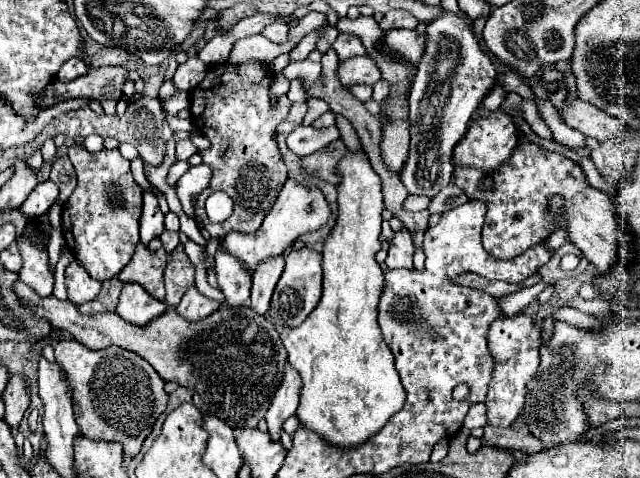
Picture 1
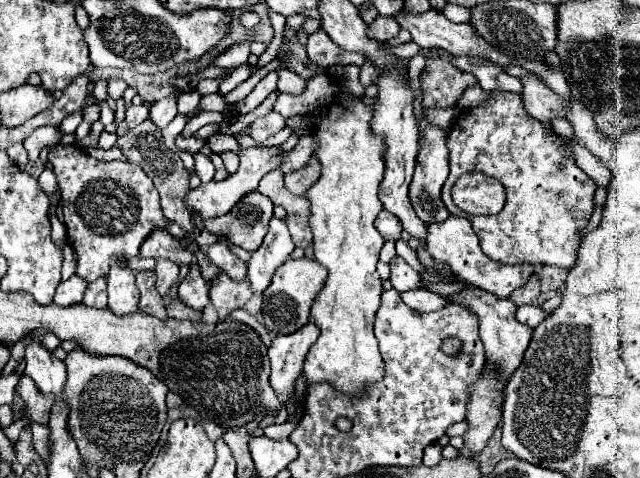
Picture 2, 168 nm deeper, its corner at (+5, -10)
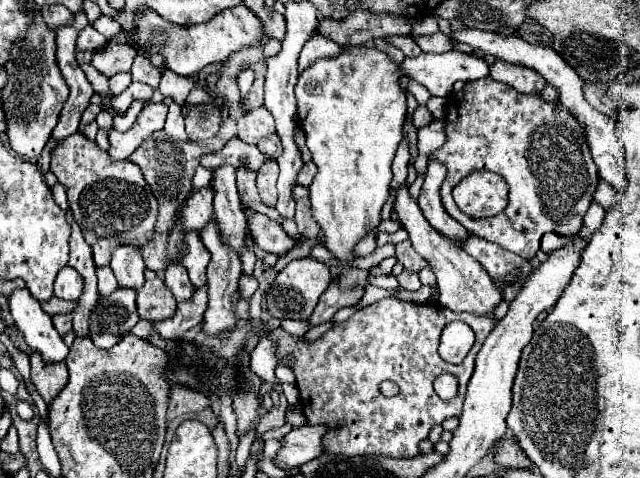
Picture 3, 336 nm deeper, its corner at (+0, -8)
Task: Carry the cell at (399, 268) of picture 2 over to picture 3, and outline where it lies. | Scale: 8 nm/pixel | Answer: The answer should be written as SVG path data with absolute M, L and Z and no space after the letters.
M404 271L402 275L398 275L398 283L400 283L402 289L408 289L408 291L418 291L422 287L418 275L416 273L408 273L408 271Z

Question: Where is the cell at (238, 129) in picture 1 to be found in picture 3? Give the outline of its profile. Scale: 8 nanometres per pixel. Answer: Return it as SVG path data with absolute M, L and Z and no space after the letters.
M248 211L246 213L246 219L248 219L248 225L250 225L250 233L252 233L252 239L254 243L268 251L268 253L274 253L274 255L280 255L280 253L286 253L290 251L294 245L296 245L296 239L290 237L280 223L268 219L266 215L260 215L260 213L254 213L254 211Z

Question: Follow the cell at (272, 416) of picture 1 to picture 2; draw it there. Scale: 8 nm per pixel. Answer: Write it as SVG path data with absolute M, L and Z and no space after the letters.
M307 323L299 331L291 335L279 335L269 345L269 359L271 359L271 387L283 407L295 401L297 379L301 377L303 361L309 347L319 337L317 327Z

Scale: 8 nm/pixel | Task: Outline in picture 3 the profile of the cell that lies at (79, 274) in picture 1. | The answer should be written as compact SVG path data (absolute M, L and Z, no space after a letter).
M64 267L54 281L54 295L64 301L76 301L82 293L82 277L76 269Z

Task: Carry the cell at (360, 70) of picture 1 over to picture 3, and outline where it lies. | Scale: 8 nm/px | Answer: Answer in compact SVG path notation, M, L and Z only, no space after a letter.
M452 49L448 53L422 53L416 59L406 57L402 73L422 83L434 97L446 97L456 81L474 81L488 75L488 63L482 57Z

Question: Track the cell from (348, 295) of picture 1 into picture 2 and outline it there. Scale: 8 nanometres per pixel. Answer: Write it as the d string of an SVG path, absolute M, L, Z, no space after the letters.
M317 75L317 77L313 77L313 79L315 79L315 83L309 85L309 81L307 81L307 89L305 89L301 95L285 95L285 93L281 93L279 99L277 99L277 103L275 103L275 111L281 113L283 117L305 115L305 111L315 111L313 115L319 115L319 117L321 117L321 125L319 125L317 131L315 131L315 137L317 137L317 143L319 143L315 155L319 157L319 161L321 161L323 167L321 167L321 177L319 177L319 181L309 189L307 197L309 197L309 201L311 201L311 219L309 219L309 225L311 225L311 231L313 231L315 259L329 271L329 275L327 275L327 279L325 279L321 291L317 293L317 297L315 297L315 301L313 301L313 305L311 305L311 321L319 327L319 339L311 345L311 349L309 349L309 353L307 353L307 357L305 357L303 375L305 375L305 385L307 385L307 387L311 387L311 385L315 385L315 383L329 383L337 393L349 395L351 399L363 399L363 397L365 397L365 391L367 391L369 387L377 385L377 383L385 377L383 359L381 359L379 345L377 345L377 339L375 339L375 333L373 333L373 321L375 321L375 315L377 315L377 309L379 309L379 303L381 303L381 291L383 291L383 289L381 289L381 277L379 277L375 265L377 265L377 261L379 261L379 251L381 251L381 247L383 247L385 241L383 241L383 237L377 233L377 229L373 227L373 221L375 221L375 217L379 215L379 211L383 209L383 207L381 207L381 201L379 201L379 197L377 197L377 187L379 187L379 183L381 183L381 179L383 179L383 171L385 171L385 163L383 163L385 143L381 143L381 137L373 135L373 133L369 131L369 119L371 119L371 115L373 115L373 111L371 111L369 105L365 105L361 99L353 99L351 95L343 93L341 87L339 87L339 83L337 83L335 79L331 79L331 77L327 77L327 75Z

